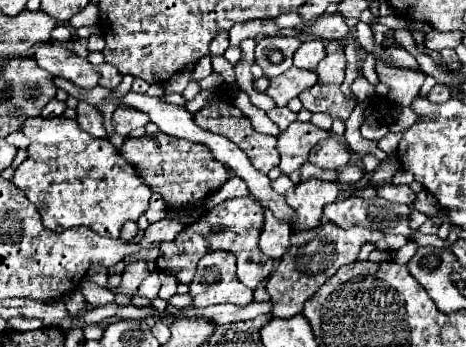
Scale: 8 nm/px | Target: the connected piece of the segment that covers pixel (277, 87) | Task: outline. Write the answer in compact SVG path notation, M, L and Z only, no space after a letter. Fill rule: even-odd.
M292 66L284 74L270 78L266 94L276 102L276 106L286 106L294 96L308 90L312 84L316 84L316 72Z

